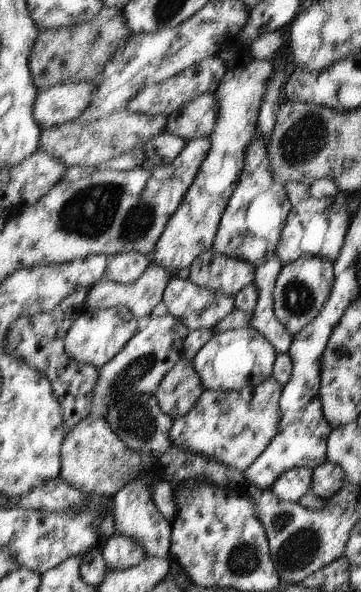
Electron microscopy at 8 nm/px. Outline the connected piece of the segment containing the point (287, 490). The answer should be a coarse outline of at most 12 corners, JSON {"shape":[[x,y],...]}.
{"shape":[[287,471],[272,487],[278,499],[298,503],[311,493],[314,471]]}

